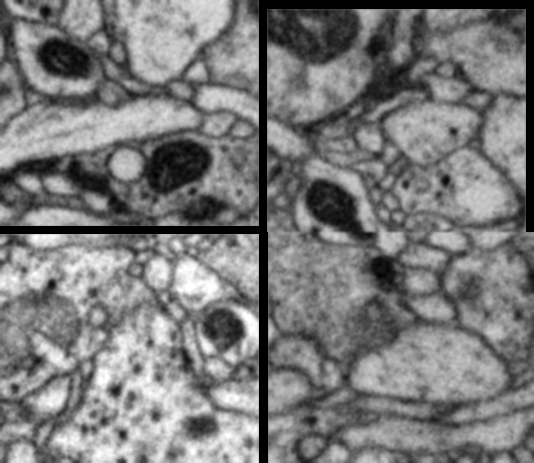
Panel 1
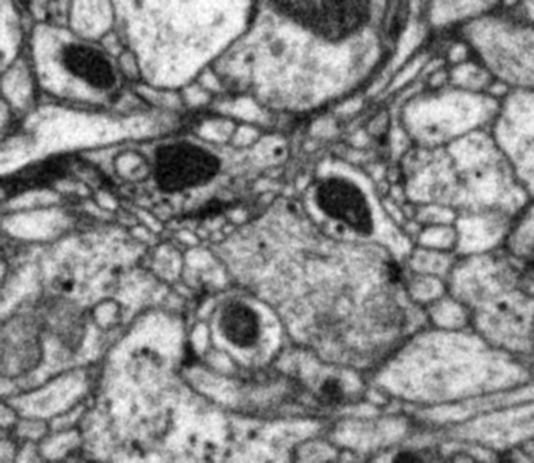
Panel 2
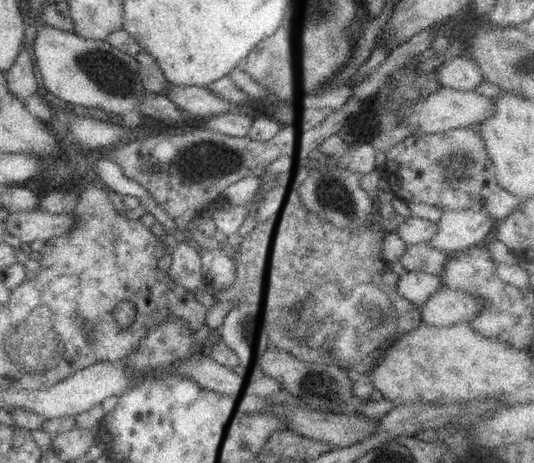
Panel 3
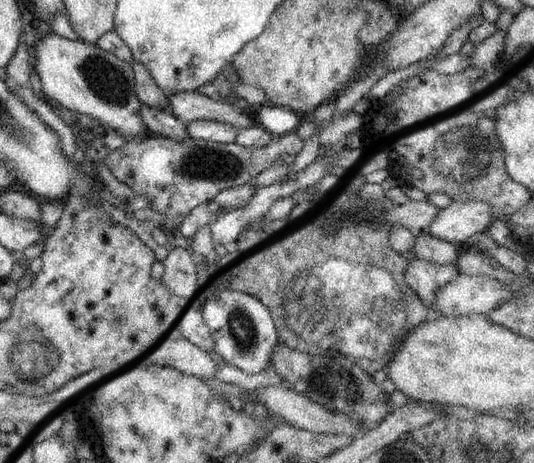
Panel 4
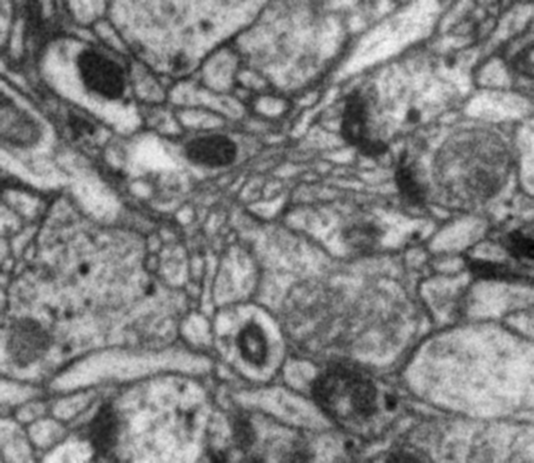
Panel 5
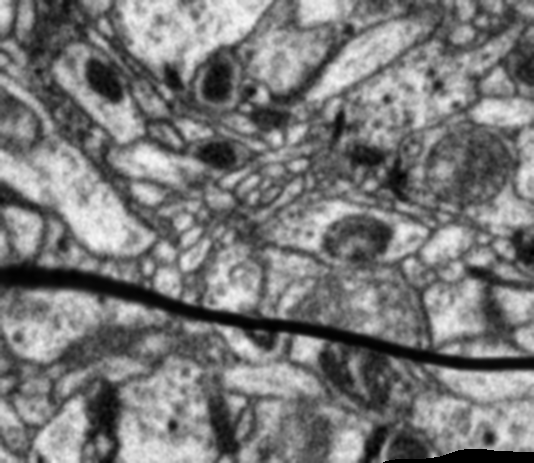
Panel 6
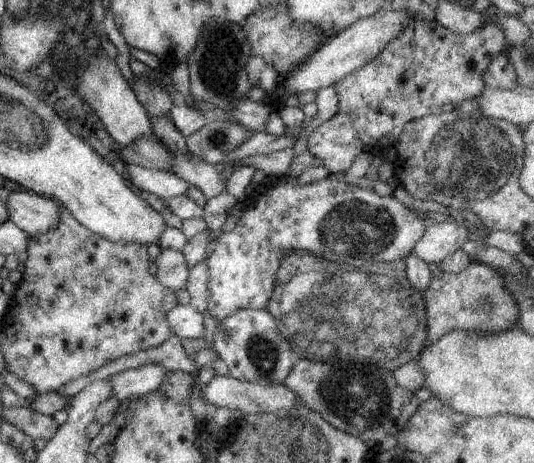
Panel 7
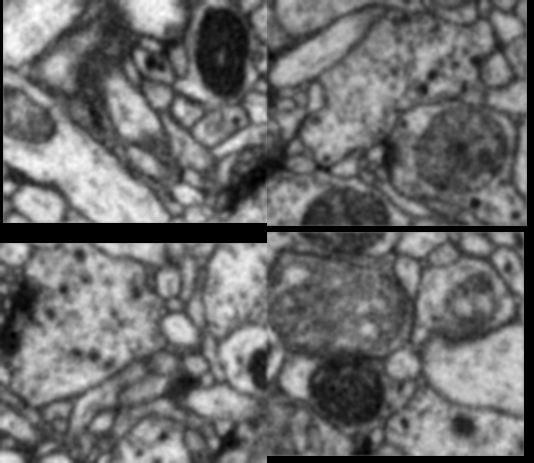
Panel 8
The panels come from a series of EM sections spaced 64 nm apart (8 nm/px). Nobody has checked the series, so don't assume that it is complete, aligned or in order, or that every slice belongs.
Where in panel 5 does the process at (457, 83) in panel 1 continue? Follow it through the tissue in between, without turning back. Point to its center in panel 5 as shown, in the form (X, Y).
(495, 73)

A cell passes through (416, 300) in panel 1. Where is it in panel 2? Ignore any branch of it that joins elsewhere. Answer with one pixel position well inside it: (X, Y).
(449, 313)

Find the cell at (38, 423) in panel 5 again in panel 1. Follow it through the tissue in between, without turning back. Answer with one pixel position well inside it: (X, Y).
(144, 426)

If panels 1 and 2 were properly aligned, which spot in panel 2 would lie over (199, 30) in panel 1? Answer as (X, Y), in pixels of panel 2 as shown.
(205, 40)

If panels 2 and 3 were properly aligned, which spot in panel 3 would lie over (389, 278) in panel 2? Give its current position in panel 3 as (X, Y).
(374, 274)

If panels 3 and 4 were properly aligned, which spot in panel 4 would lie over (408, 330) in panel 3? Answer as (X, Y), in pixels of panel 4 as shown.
(414, 322)

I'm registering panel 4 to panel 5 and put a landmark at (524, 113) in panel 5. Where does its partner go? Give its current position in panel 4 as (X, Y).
(514, 99)

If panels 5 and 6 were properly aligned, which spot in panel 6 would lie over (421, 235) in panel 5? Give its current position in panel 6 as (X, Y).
(418, 241)

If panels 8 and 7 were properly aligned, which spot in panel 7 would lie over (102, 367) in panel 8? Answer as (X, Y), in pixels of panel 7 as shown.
(103, 356)

